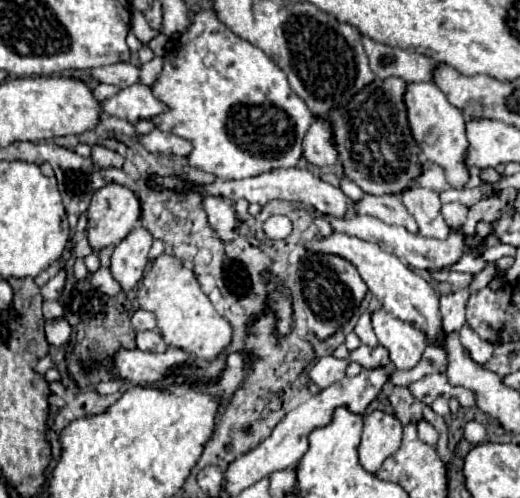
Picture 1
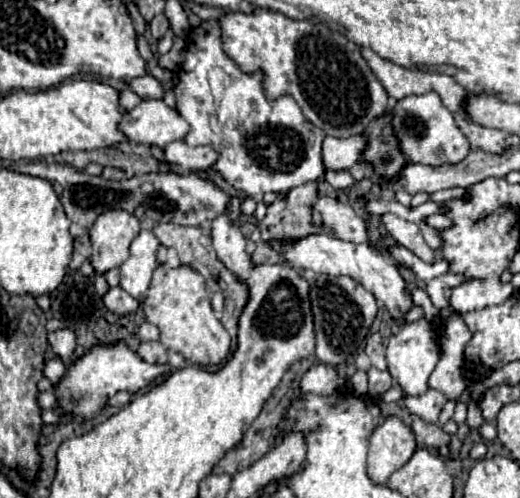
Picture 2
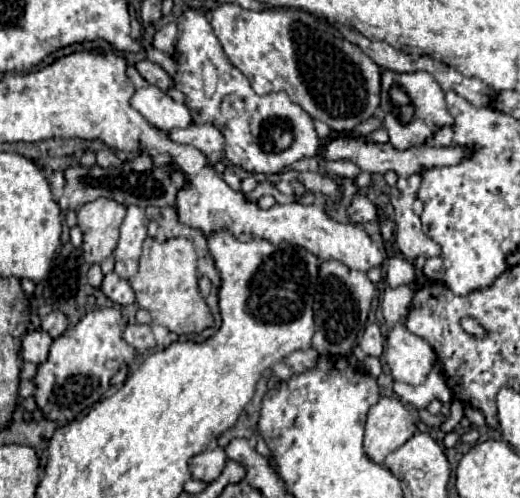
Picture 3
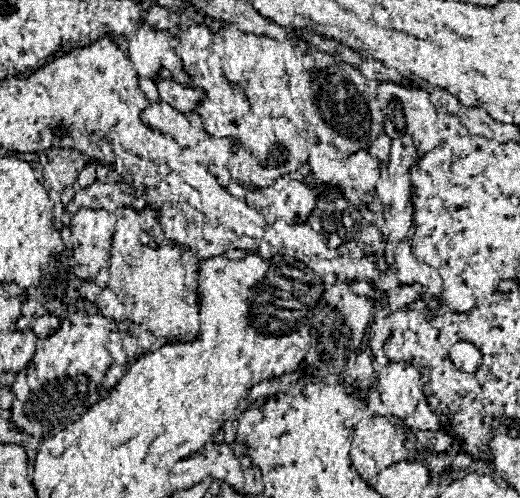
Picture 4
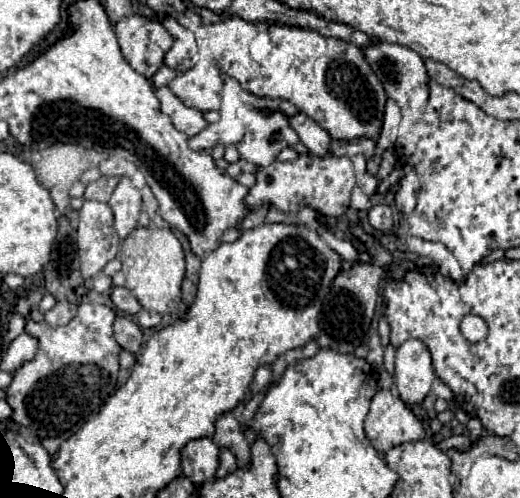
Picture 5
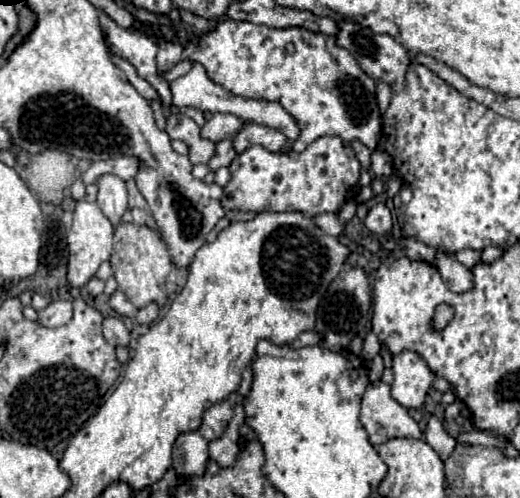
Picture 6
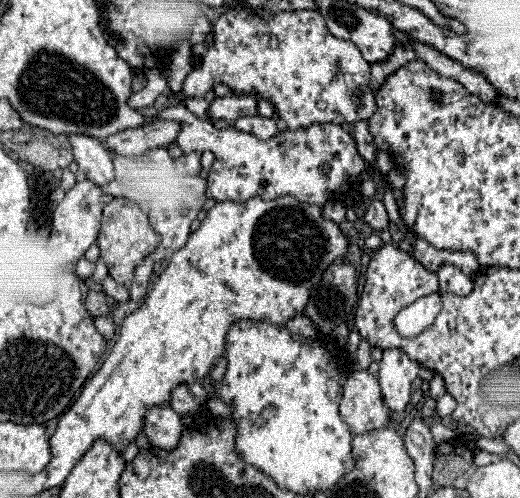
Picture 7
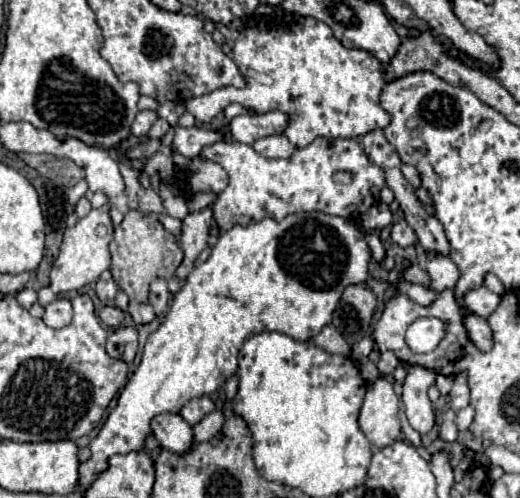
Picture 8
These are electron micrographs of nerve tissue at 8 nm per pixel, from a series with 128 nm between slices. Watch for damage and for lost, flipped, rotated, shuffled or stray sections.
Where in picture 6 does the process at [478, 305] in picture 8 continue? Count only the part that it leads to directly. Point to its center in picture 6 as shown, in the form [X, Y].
[458, 278]

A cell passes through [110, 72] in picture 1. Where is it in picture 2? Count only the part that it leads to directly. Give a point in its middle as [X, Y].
[147, 86]

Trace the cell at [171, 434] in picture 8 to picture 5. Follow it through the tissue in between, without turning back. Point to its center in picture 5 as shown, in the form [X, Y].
[200, 457]

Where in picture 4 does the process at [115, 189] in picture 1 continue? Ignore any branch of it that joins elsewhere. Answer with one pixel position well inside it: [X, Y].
[93, 230]

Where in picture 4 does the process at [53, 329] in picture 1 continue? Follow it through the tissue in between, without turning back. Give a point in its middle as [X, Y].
[48, 324]

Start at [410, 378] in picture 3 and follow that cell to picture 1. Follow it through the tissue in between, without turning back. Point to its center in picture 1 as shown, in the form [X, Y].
[401, 338]

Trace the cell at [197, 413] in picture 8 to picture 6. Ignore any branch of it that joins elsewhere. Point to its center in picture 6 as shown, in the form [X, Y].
[215, 422]

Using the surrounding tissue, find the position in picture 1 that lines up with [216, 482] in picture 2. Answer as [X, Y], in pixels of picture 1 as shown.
[209, 467]

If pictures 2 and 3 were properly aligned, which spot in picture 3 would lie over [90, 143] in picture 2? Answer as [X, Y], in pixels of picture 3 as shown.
[82, 128]

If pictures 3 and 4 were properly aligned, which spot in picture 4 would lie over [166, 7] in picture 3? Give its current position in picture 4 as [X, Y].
[170, 21]

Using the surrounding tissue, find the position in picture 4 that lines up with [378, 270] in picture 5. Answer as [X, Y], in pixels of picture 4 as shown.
[370, 293]

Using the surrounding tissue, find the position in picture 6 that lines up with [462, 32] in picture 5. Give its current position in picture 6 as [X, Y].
[450, 26]

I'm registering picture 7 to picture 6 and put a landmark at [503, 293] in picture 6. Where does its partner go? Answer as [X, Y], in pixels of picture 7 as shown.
[490, 290]

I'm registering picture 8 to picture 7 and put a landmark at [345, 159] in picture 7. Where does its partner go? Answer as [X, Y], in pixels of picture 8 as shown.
[361, 174]

